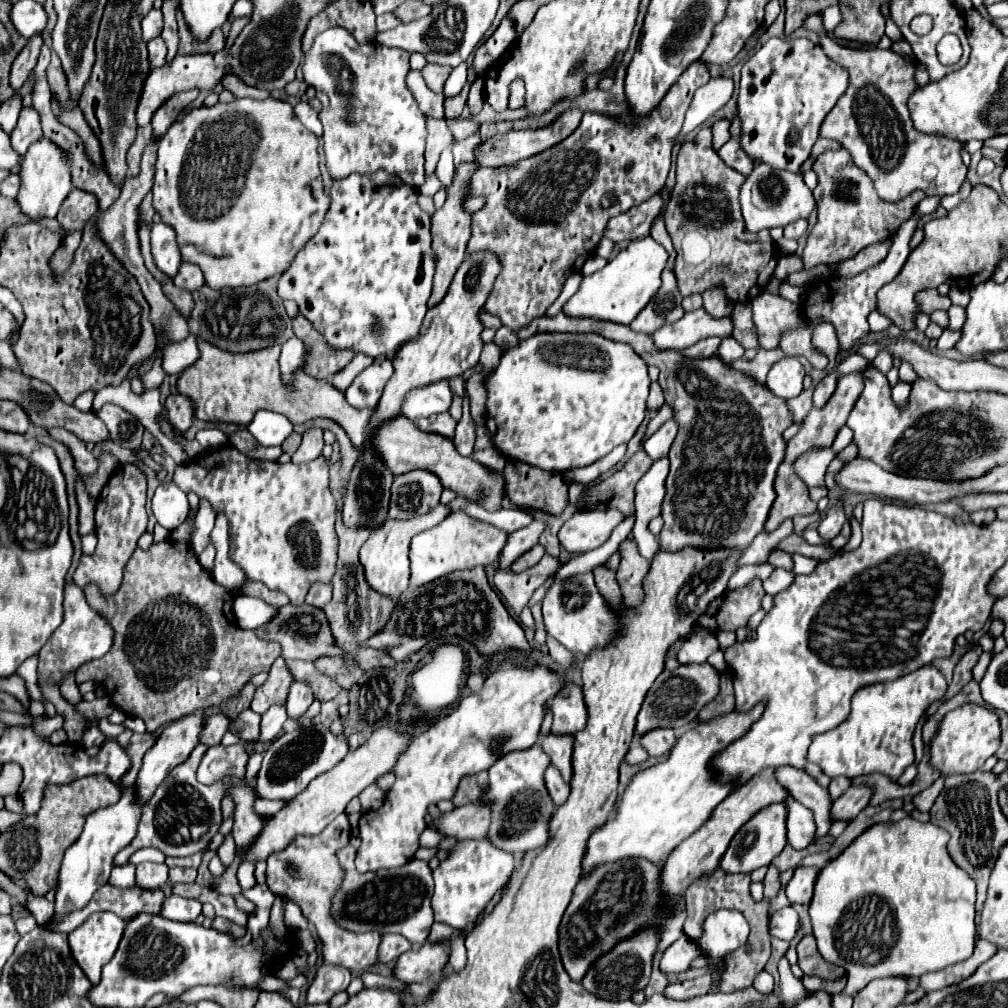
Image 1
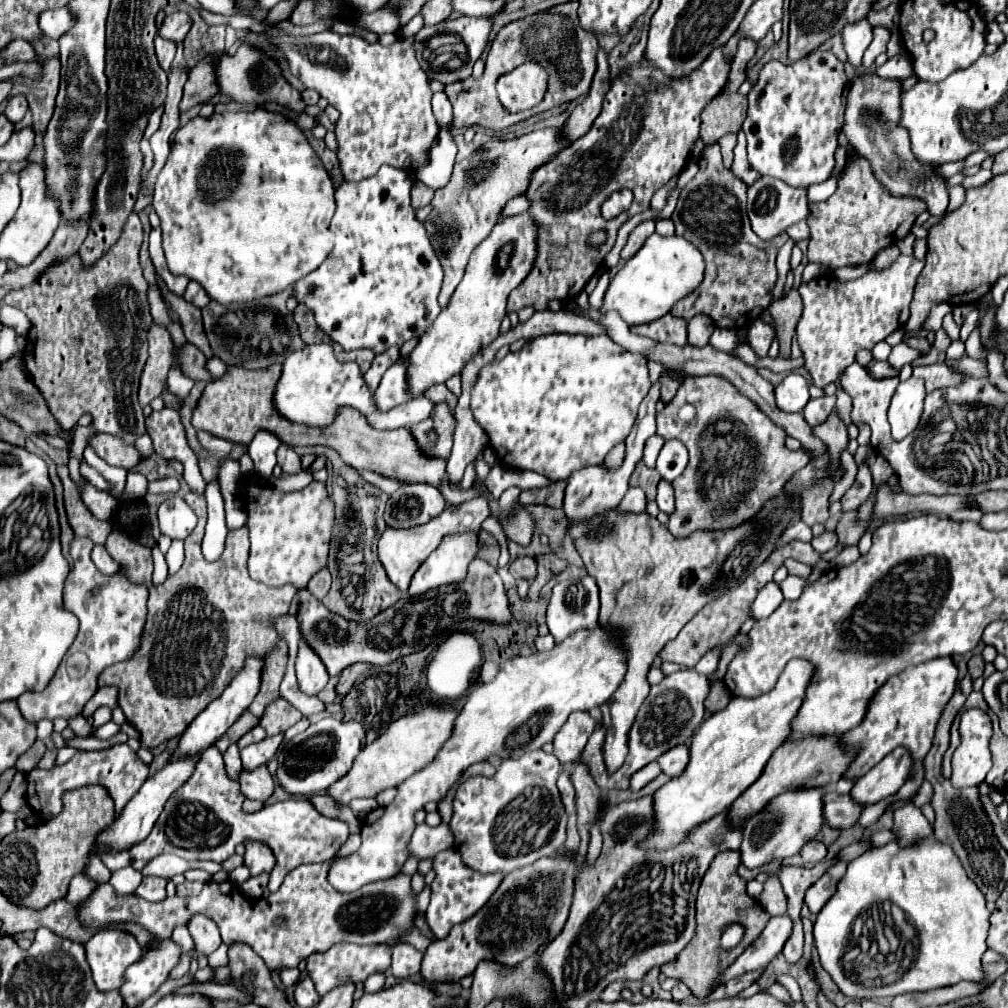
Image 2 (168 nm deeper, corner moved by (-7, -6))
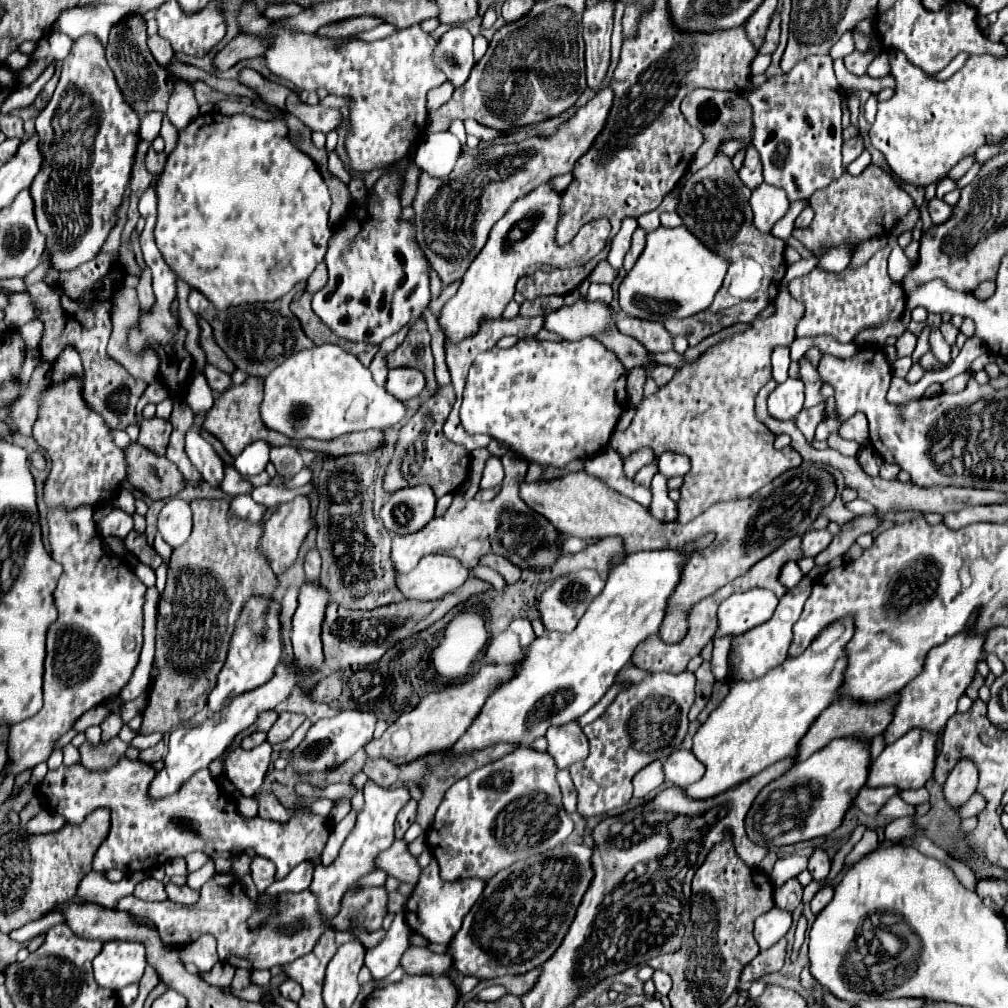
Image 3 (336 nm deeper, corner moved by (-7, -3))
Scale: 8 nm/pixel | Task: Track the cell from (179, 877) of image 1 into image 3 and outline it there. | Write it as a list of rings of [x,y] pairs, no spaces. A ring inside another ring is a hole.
[[[167,883],[165,885],[165,891],[167,891],[167,895],[169,895],[171,901],[183,903],[183,905],[193,905],[199,899],[199,893],[197,891],[191,891],[187,885],[185,887],[179,887],[175,883]]]

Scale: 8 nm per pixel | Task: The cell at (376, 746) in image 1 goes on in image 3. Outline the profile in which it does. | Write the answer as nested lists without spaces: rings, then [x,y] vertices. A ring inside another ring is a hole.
[[[525,651],[521,653],[521,657],[517,661],[509,663],[509,665],[483,665],[479,669],[479,673],[465,679],[463,683],[449,685],[443,691],[429,693],[427,697],[421,699],[421,703],[413,711],[401,713],[399,719],[395,723],[391,723],[389,729],[383,733],[383,737],[373,739],[371,743],[365,745],[367,757],[373,757],[373,759],[383,757],[395,765],[403,765],[403,763],[409,763],[411,759],[417,759],[419,755],[449,749],[471,727],[475,717],[481,713],[487,697],[495,689],[499,689],[503,683],[511,681],[517,675],[523,655],[525,655]]]

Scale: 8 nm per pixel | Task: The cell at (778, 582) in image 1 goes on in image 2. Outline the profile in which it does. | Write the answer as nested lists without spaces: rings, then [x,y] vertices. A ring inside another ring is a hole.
[[[769,582],[769,584],[759,592],[759,596],[755,598],[755,602],[753,602],[753,606],[751,606],[751,614],[753,614],[753,618],[757,618],[757,620],[767,618],[769,614],[773,614],[773,612],[779,608],[781,602],[783,602],[783,592],[781,592],[779,584],[777,584],[777,582]]]

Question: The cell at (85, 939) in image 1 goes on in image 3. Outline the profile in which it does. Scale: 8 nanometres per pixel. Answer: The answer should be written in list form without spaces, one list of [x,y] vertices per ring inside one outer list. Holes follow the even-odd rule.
[[[111,941],[105,943],[101,953],[93,961],[93,977],[99,987],[109,987],[113,991],[125,985],[139,983],[145,971],[145,947],[143,943],[131,941]]]

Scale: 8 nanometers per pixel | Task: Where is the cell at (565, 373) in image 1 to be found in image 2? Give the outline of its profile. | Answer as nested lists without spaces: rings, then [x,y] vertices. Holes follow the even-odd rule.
[[[549,334],[535,338],[517,354],[509,352],[501,362],[491,360],[483,366],[473,386],[471,410],[487,432],[501,464],[517,470],[533,470],[551,480],[565,480],[567,474],[575,470],[599,466],[609,450],[625,442],[637,420],[637,408],[649,388],[647,358],[631,354],[609,336]]]

